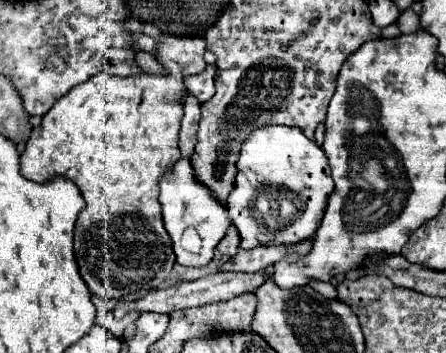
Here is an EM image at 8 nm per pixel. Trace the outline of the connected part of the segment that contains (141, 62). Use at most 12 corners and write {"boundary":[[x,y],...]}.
{"boundary":[[136,50],[136,66],[144,72],[160,74],[156,58]]}

